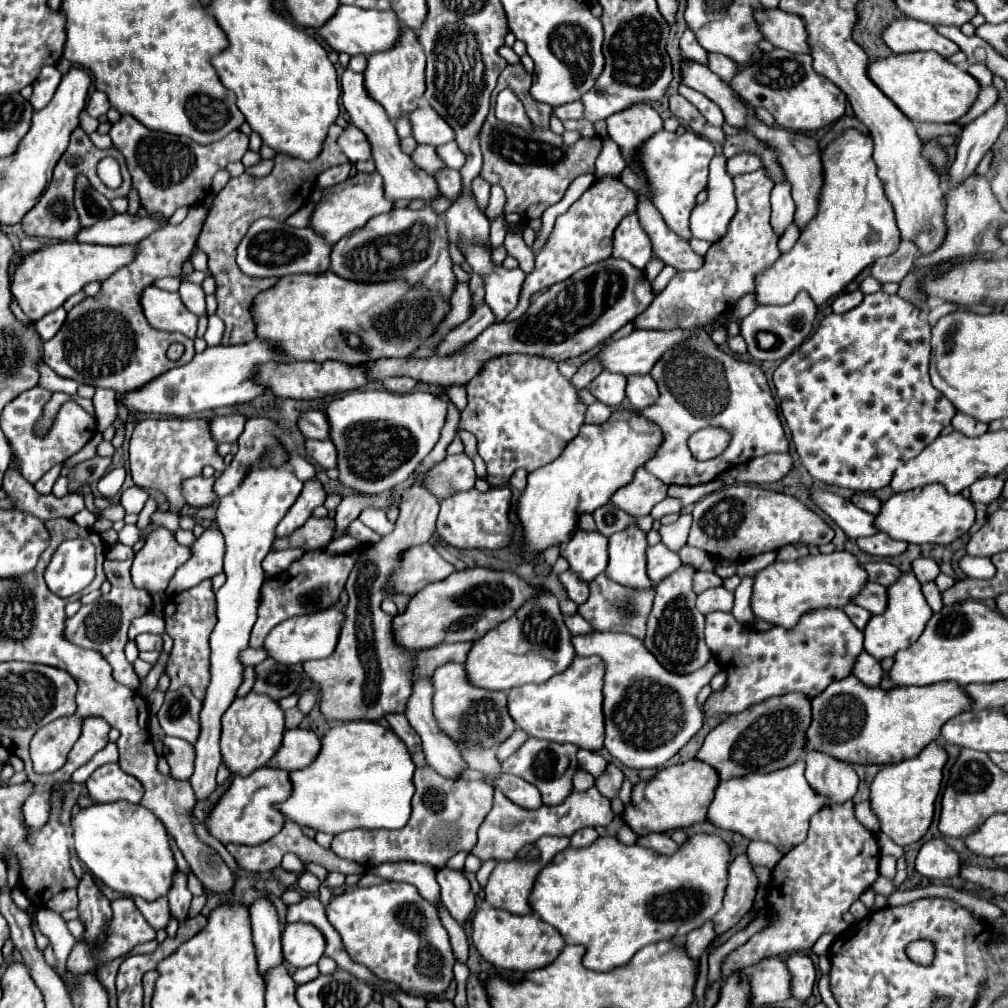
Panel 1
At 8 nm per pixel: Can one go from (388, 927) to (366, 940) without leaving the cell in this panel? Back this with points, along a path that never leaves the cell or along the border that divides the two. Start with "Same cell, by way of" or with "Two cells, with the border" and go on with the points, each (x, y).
Same cell, by way of (382, 940)

